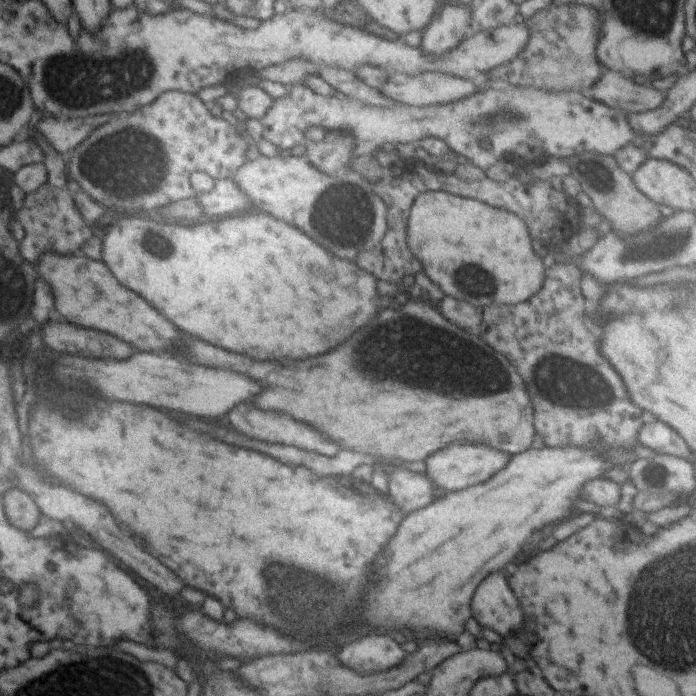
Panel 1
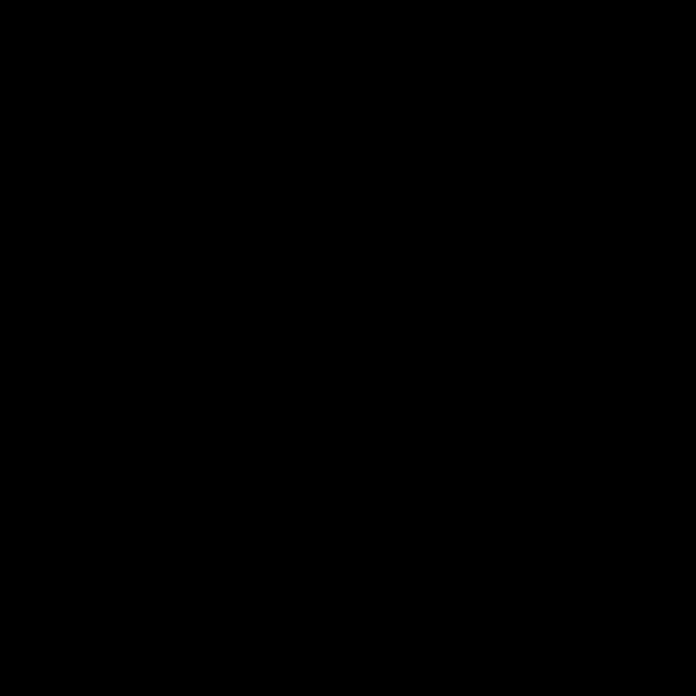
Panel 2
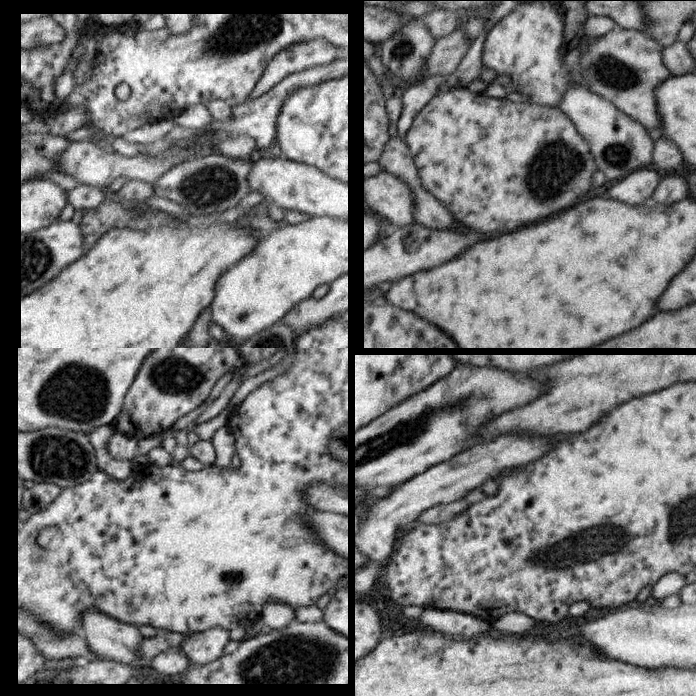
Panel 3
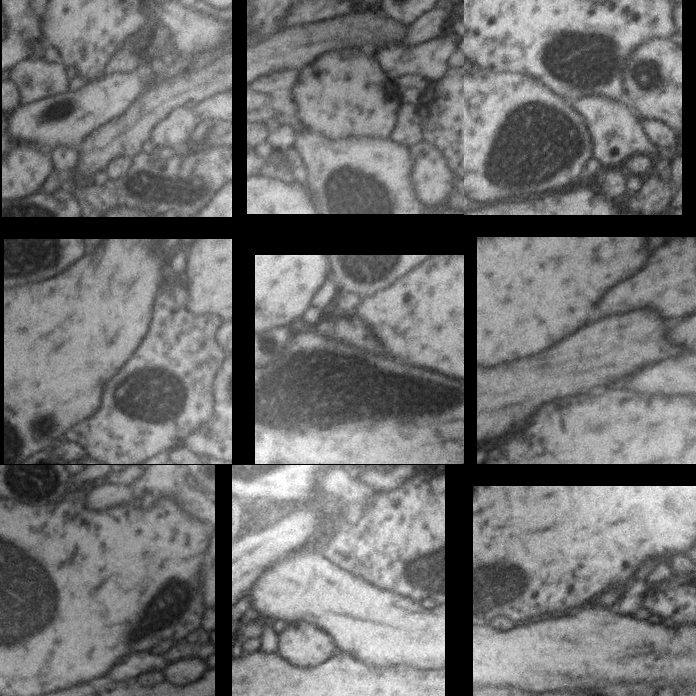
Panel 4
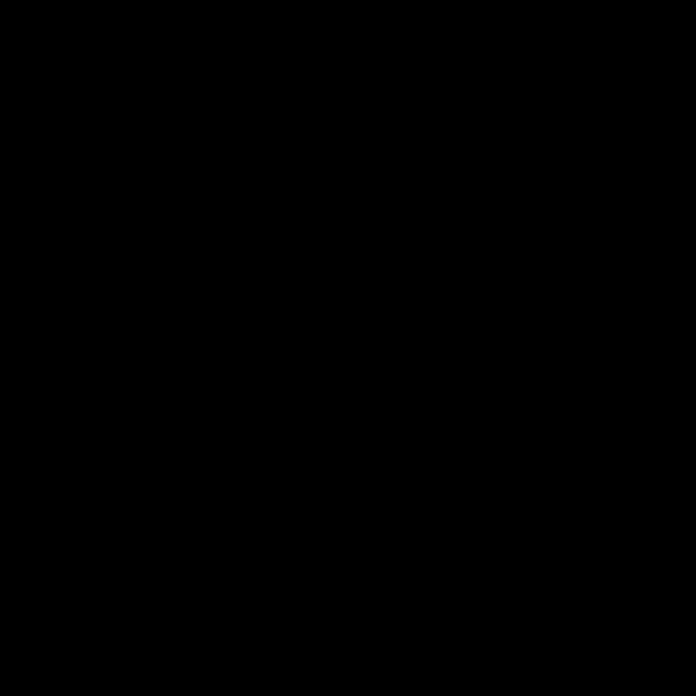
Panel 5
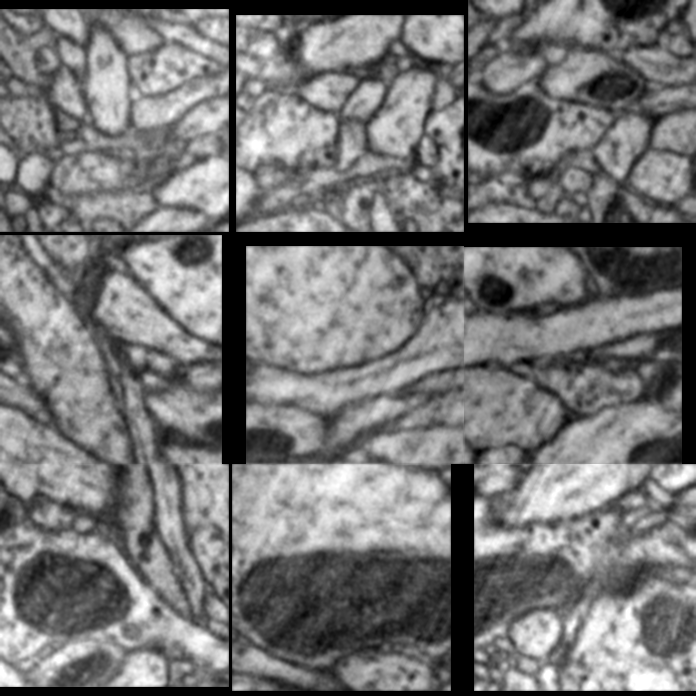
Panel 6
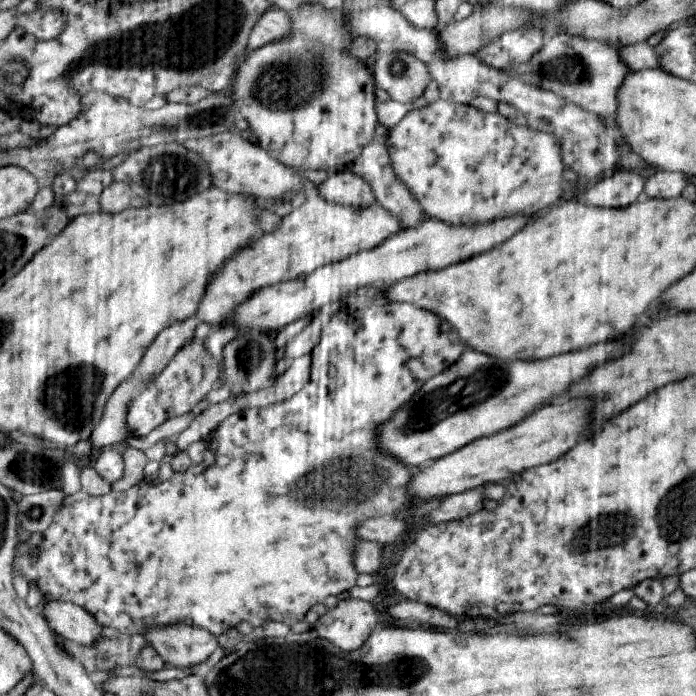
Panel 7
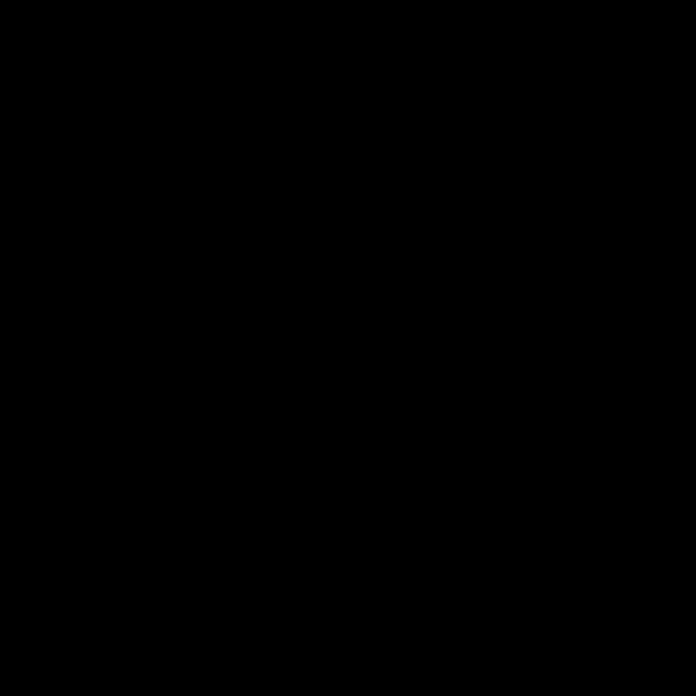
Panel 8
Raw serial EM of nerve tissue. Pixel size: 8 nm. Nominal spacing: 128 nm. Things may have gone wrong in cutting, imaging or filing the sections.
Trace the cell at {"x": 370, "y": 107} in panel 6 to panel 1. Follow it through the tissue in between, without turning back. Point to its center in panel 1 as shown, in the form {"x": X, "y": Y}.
{"x": 429, "y": 89}

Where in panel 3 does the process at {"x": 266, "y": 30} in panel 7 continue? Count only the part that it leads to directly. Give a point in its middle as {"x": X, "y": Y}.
{"x": 301, "y": 56}

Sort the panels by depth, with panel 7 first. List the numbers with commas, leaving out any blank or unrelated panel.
7, 3, 4, 1, 6

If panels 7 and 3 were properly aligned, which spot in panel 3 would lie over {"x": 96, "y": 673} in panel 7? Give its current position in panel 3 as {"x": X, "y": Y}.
{"x": 113, "y": 661}

